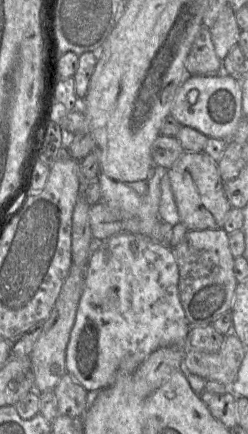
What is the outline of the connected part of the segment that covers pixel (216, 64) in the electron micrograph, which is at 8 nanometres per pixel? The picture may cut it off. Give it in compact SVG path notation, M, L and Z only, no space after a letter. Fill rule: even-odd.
M203 24L193 41L185 67L191 75L211 75L223 71L222 60L214 49L210 28Z

